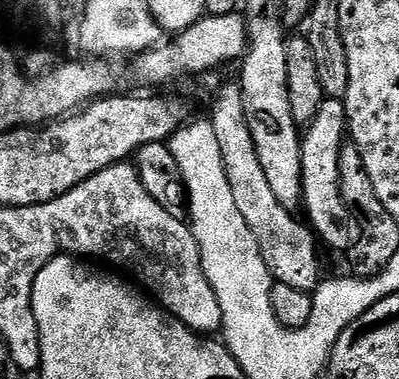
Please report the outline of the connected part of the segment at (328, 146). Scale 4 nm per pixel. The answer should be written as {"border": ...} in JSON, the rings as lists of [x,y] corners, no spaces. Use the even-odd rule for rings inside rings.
{"border":[[[329,97],[323,100],[317,115],[310,125],[306,126],[300,147],[303,176],[302,212],[307,212],[306,220],[315,237],[322,244],[324,241],[329,248],[340,251],[350,249],[353,240],[353,217],[341,199],[339,190],[339,156],[347,136],[347,112],[342,100],[338,97]]]}

